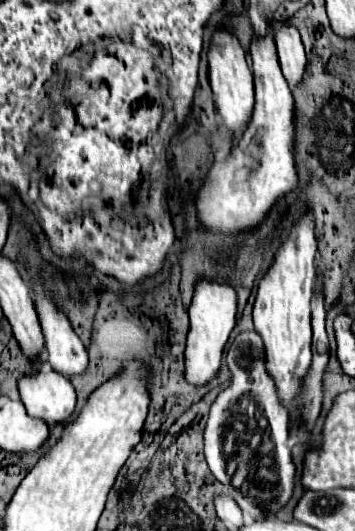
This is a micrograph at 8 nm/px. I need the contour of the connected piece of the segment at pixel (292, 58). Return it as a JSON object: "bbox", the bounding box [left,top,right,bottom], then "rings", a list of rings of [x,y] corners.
{"bbox":[275,25,307,87],"rings":[[[281,25],[275,35],[275,43],[277,43],[279,65],[285,81],[289,83],[289,87],[299,87],[303,83],[303,75],[307,67],[307,57],[299,31],[293,25]]]}

